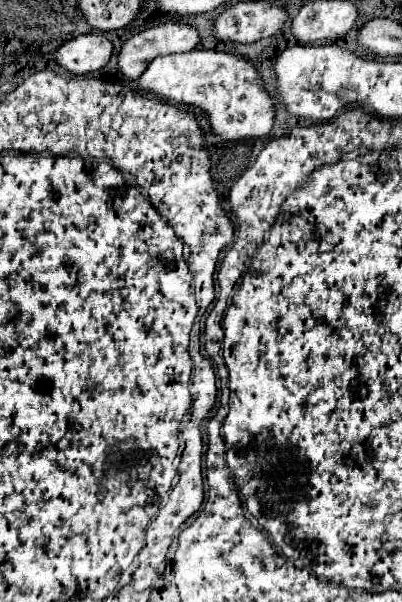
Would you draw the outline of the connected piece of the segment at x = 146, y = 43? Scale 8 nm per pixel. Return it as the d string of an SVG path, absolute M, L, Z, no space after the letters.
M158 24L122 42L118 50L118 70L136 80L144 66L162 54L190 52L198 44L198 32L186 24Z

